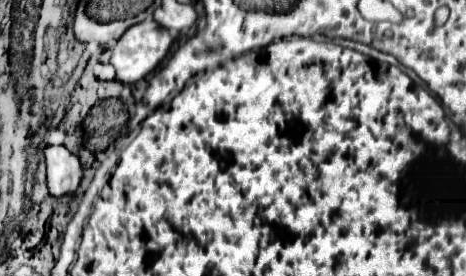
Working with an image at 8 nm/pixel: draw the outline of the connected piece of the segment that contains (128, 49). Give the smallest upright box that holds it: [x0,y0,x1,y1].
[111,18,173,84]

